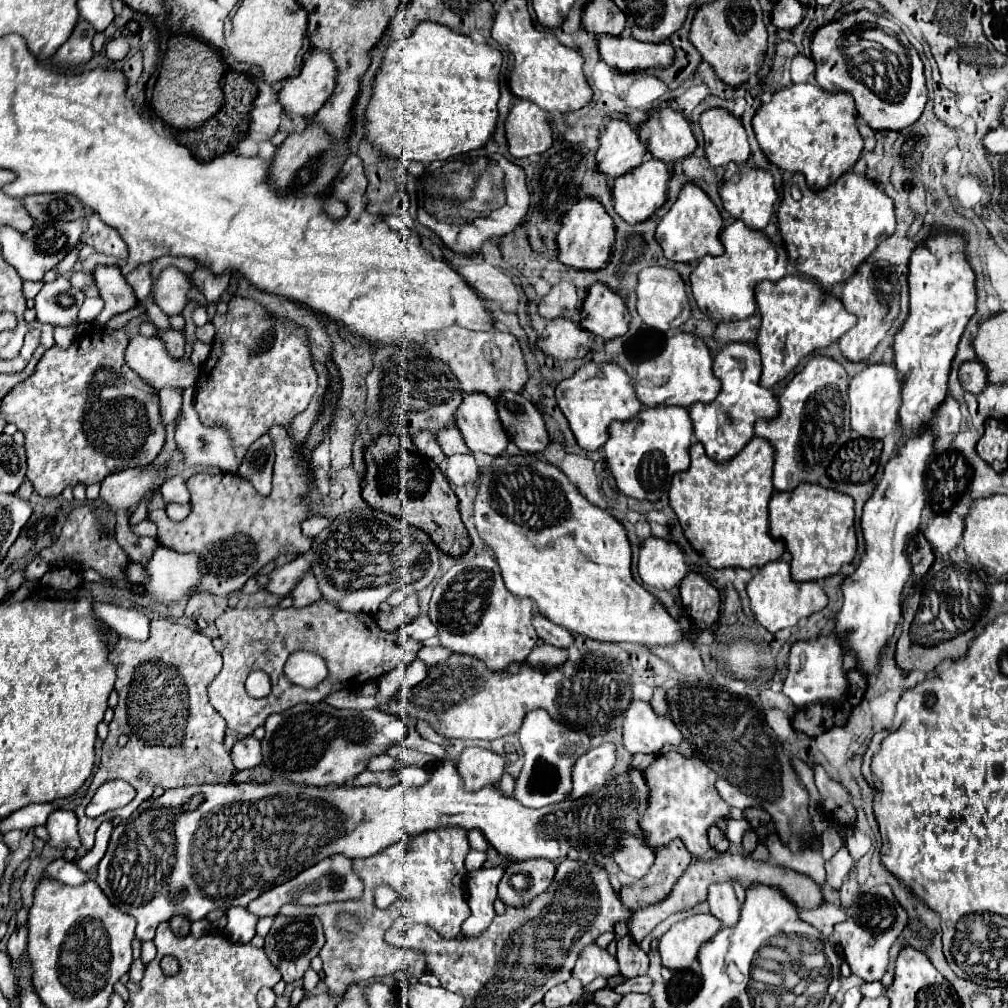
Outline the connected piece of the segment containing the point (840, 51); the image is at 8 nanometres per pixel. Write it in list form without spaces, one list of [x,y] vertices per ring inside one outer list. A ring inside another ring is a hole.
[[[862,11],[848,13],[842,19],[836,19],[824,27],[820,27],[810,43],[812,59],[816,63],[816,81],[826,91],[848,91],[856,101],[858,115],[872,129],[892,129],[904,131],[910,127],[926,105],[926,83],[924,83],[924,65],[918,57],[918,51],[908,43],[908,67],[902,67],[902,79],[898,71],[888,71],[888,83],[874,71],[870,63],[862,63]]]

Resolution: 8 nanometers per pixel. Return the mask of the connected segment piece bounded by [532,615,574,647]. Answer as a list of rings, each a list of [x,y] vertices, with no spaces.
[[[534,615],[532,617],[532,625],[536,627],[538,637],[544,643],[548,643],[548,645],[554,645],[554,647],[570,647],[574,643],[574,637],[570,635],[568,629],[556,627],[552,621],[544,619],[542,615]]]

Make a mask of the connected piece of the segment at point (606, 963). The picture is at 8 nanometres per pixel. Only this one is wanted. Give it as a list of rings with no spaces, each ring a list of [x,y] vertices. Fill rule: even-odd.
[[[596,943],[584,947],[584,951],[580,953],[580,957],[572,969],[572,977],[578,979],[582,985],[588,985],[598,977],[610,979],[618,973],[620,973],[618,959],[614,955],[610,955],[606,949],[598,947]]]

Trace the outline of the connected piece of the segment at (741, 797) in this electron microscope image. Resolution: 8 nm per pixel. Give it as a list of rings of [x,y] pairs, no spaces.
[[[716,779],[716,791],[718,791],[720,797],[722,797],[728,805],[732,805],[732,807],[746,809],[746,807],[752,807],[752,805],[754,805],[754,801],[752,801],[748,795],[744,795],[740,789],[732,787],[732,783],[728,783],[726,779]]]

